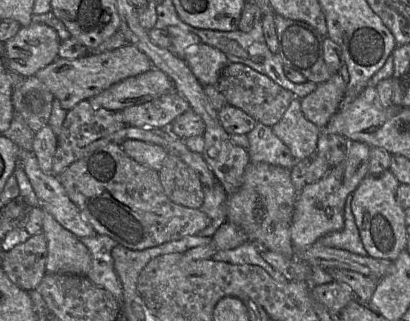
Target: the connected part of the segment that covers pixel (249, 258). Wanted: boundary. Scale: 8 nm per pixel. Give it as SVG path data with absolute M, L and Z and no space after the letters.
M252 242L241 244L235 249L221 250L212 256L212 260L234 265L255 265L263 268L275 281L279 283L288 280L273 269L262 257L262 248Z

